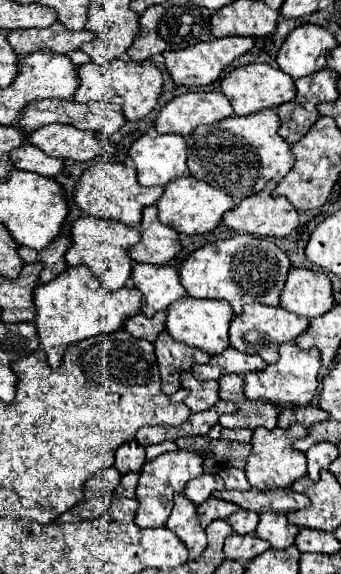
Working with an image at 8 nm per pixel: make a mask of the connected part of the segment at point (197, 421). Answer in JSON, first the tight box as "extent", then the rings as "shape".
{"extent":[182,408,220,436],"shape":[[[210,408],[206,412],[198,412],[198,414],[192,414],[188,418],[188,422],[182,426],[182,430],[188,434],[188,436],[206,436],[210,432],[210,428],[218,422],[220,414],[216,408]]]}

